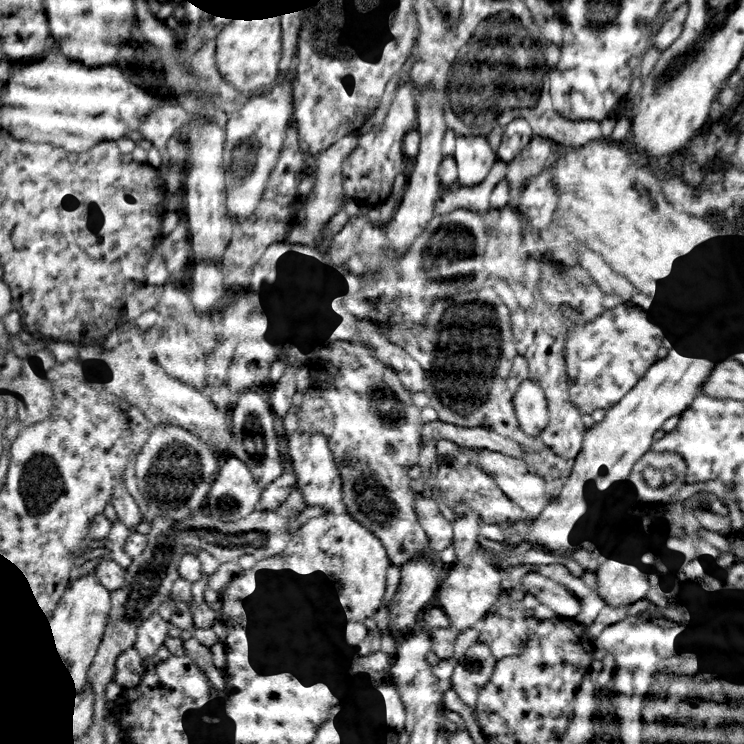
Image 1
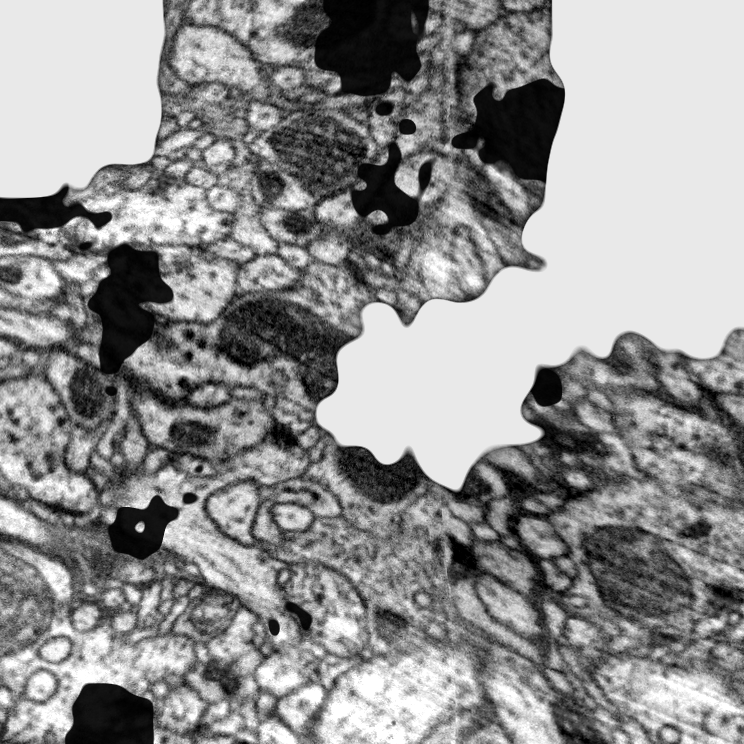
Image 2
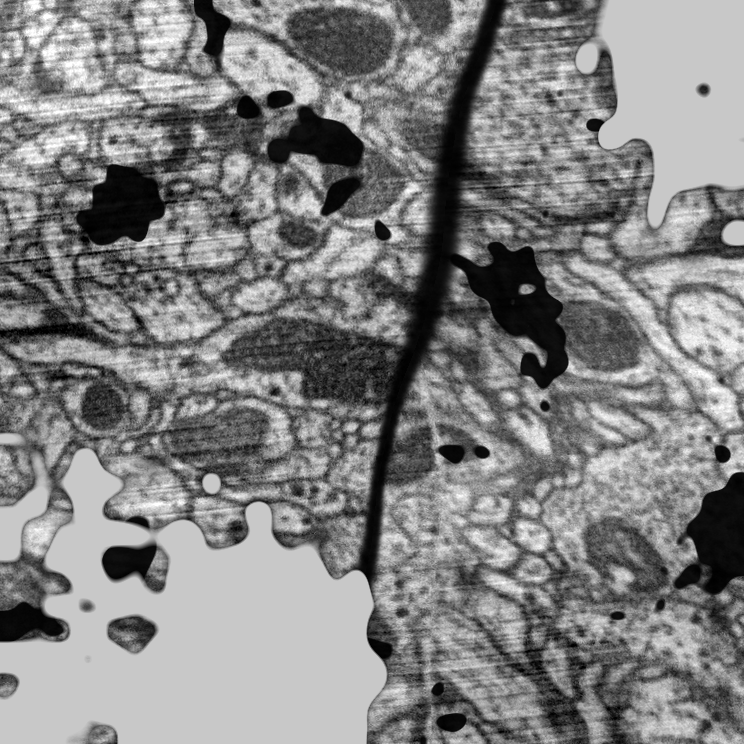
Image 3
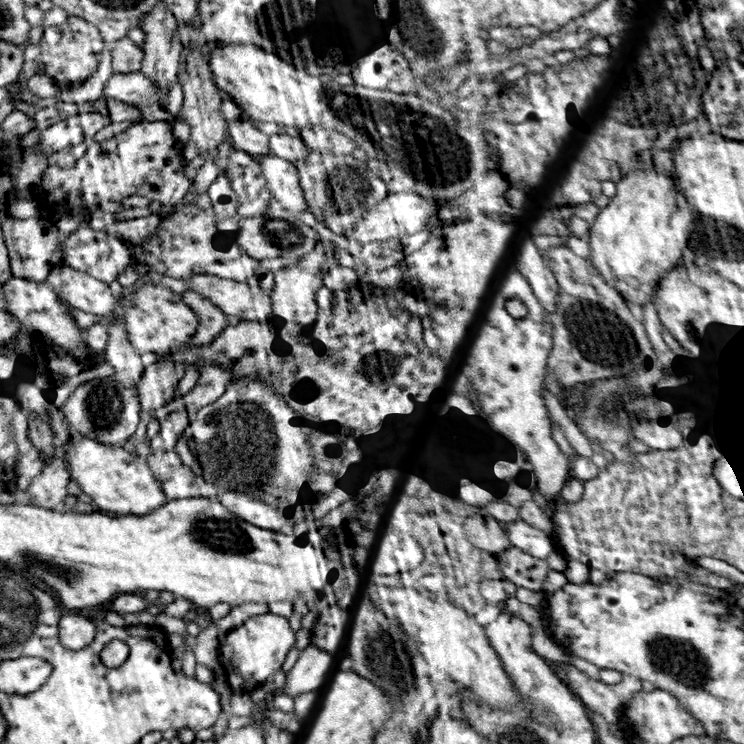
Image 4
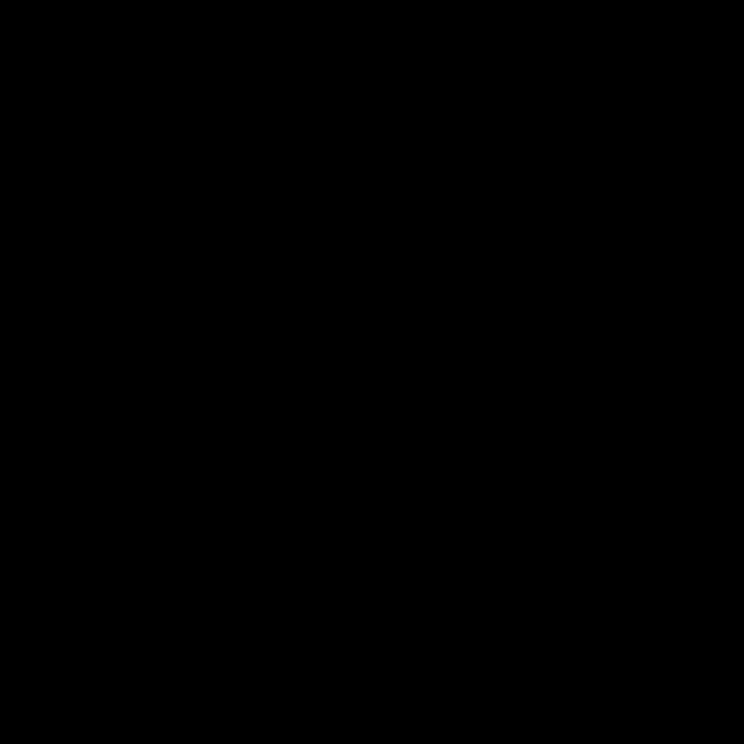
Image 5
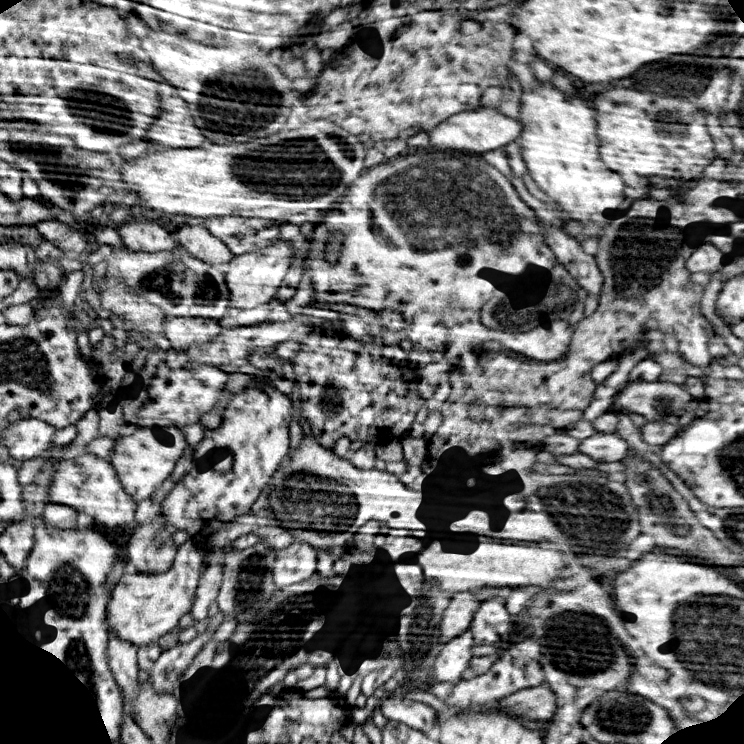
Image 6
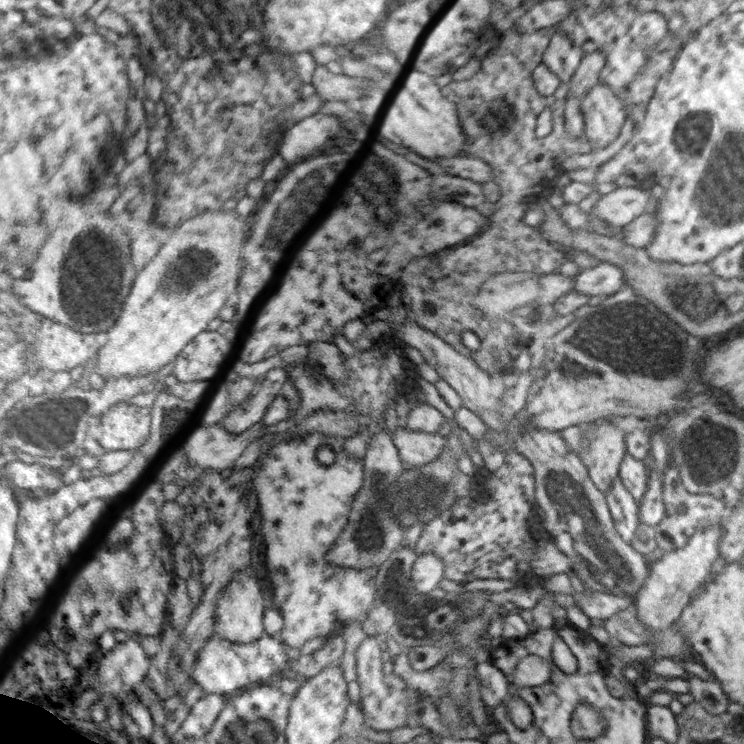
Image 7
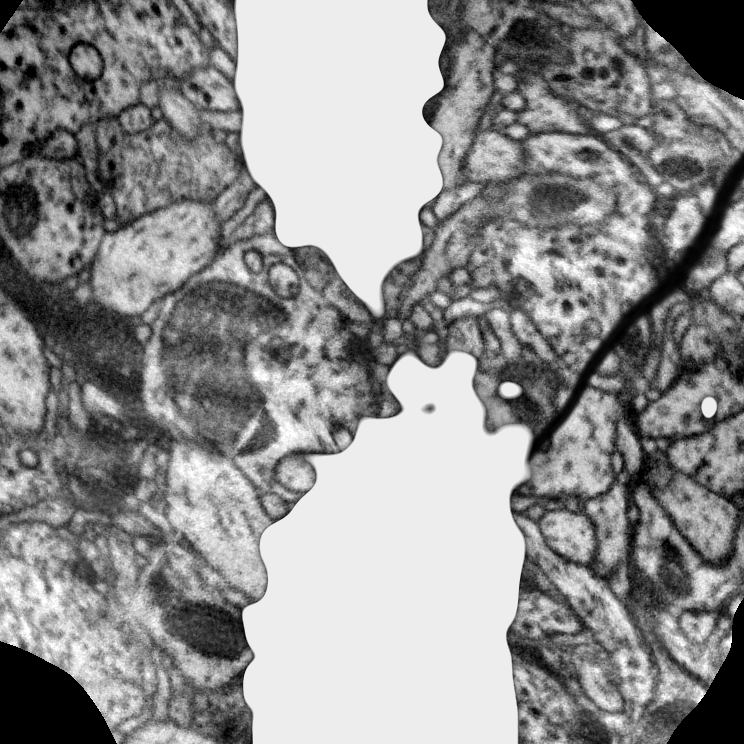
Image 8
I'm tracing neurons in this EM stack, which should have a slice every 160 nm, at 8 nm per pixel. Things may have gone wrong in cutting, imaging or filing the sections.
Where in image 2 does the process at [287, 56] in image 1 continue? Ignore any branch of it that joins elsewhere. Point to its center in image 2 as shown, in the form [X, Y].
[741, 408]

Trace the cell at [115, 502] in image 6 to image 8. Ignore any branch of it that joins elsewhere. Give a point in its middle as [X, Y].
[613, 529]

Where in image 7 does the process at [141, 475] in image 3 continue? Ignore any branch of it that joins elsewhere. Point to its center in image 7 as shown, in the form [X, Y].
[319, 707]

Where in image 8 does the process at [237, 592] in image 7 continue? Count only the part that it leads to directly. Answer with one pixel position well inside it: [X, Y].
[573, 535]

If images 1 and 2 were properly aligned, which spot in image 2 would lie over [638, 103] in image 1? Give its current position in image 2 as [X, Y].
[568, 705]

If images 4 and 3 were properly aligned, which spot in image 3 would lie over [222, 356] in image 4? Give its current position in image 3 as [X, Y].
[223, 353]

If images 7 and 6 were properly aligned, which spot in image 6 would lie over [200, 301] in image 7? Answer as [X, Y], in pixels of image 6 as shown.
[297, 195]

